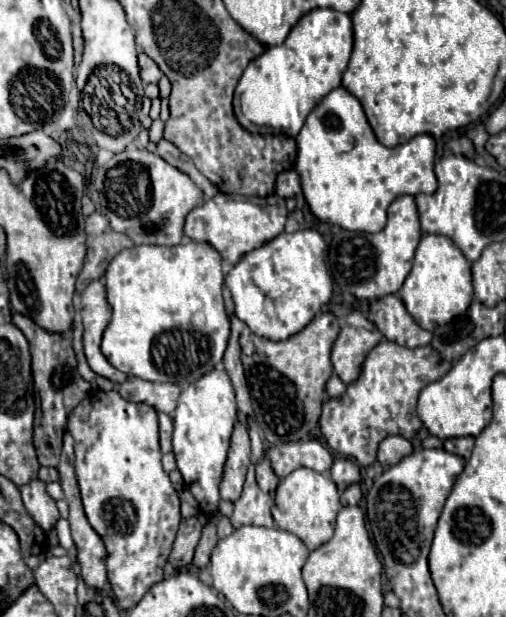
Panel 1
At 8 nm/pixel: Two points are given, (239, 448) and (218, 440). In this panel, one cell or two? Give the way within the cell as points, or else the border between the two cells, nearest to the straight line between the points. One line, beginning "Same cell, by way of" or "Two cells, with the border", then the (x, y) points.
Two cells, with the border (221, 500), (219, 498), (221, 474), (224, 472), (224, 465), (230, 446), (230, 437), (232, 436), (235, 422), (239, 418)

